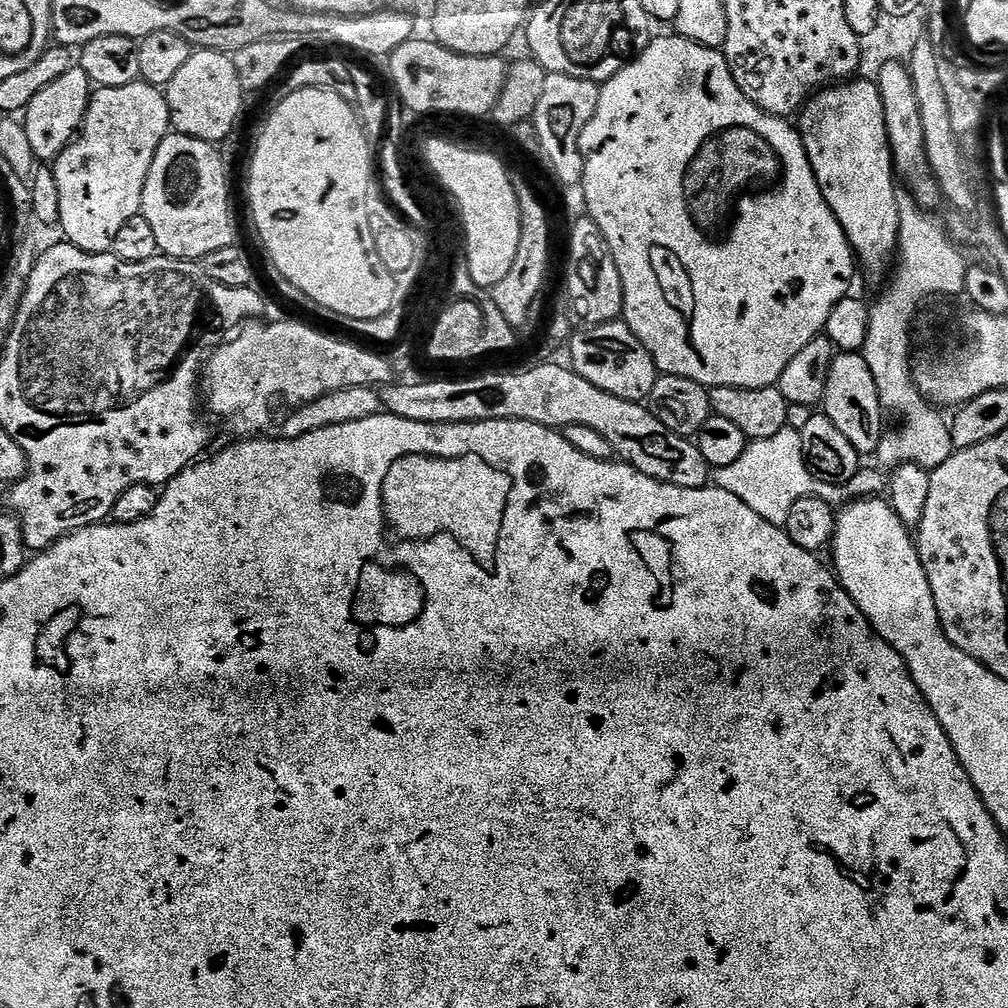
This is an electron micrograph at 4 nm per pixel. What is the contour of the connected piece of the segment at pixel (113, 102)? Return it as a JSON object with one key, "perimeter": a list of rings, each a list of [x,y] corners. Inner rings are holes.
{"perimeter":[[[138,79],[130,86],[96,88],[88,103],[84,125],[80,134],[54,162],[53,177],[58,184],[60,223],[63,239],[84,252],[107,252],[111,249],[118,230],[122,230],[130,218],[141,215],[142,190],[146,186],[146,174],[154,162],[158,146],[170,134],[172,115],[168,97],[161,89]]]}

